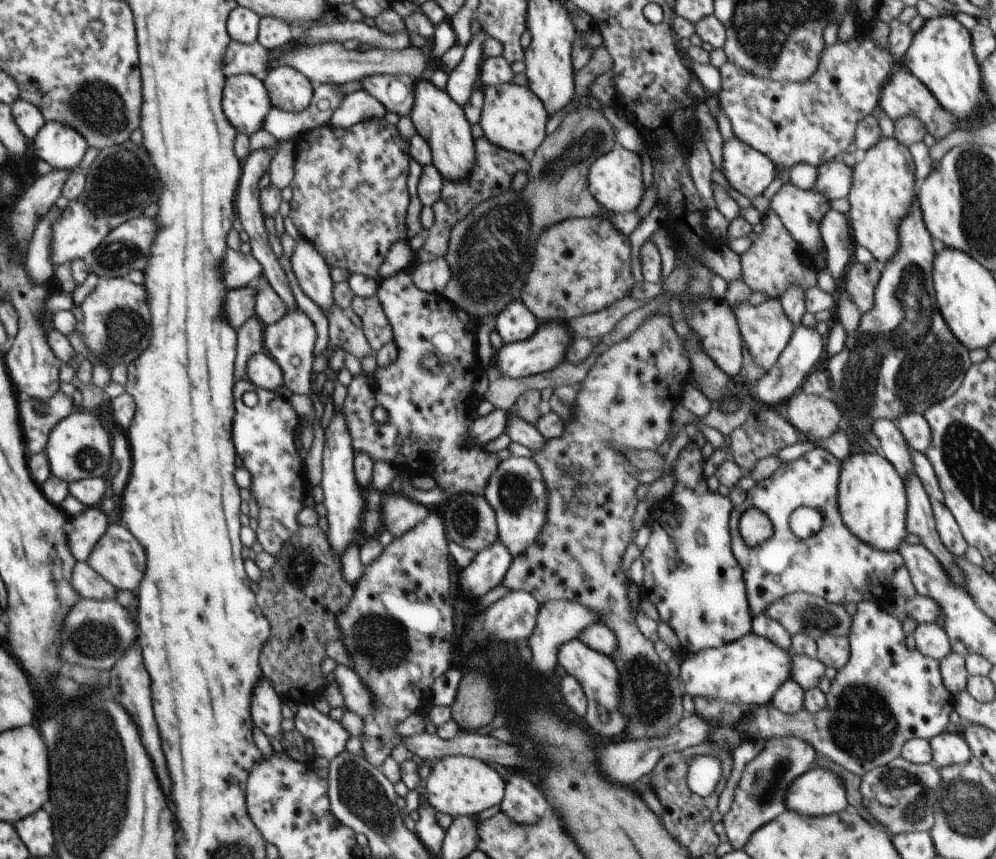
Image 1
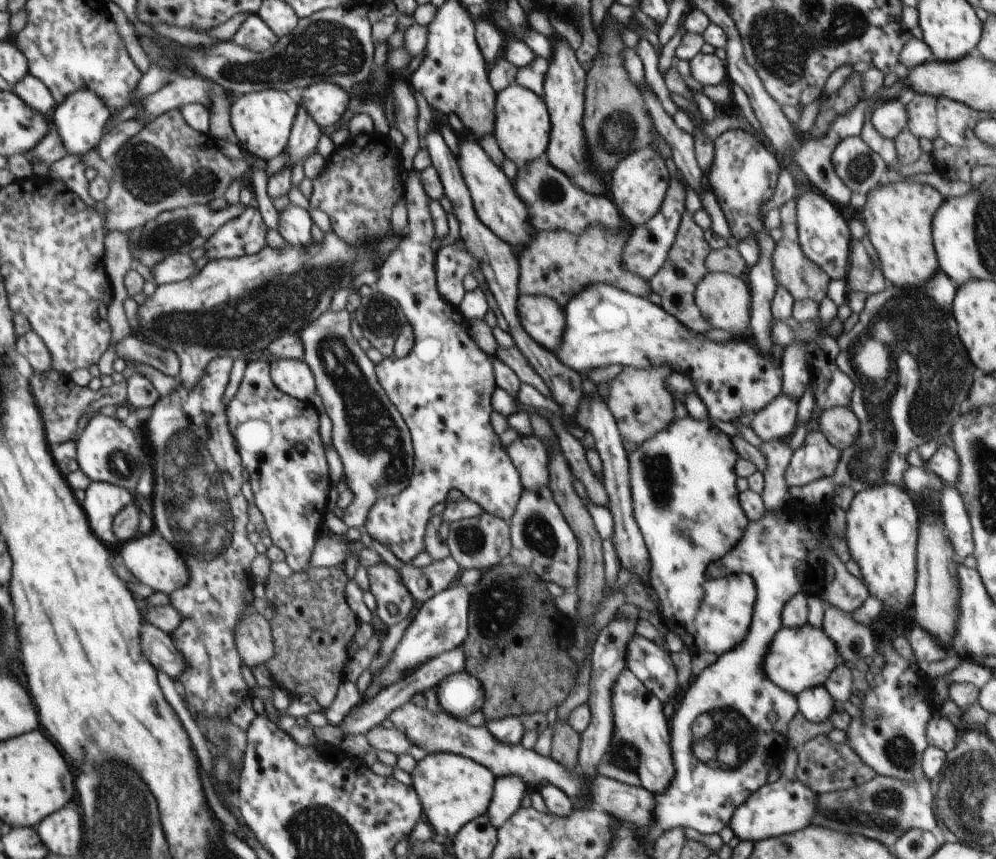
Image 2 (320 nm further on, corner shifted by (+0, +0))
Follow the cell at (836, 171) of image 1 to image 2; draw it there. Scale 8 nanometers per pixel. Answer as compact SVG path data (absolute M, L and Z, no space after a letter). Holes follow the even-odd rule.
M860 135L839 142L832 153L833 167L842 182L859 194L868 194L887 177L888 166Z

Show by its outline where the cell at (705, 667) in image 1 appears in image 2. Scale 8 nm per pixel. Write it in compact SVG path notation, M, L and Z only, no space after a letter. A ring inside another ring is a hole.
M807 622L796 628L783 626L774 635L765 656L763 669L774 684L782 690L797 695L806 689L824 685L840 662L837 644L824 632L822 627L816 628Z

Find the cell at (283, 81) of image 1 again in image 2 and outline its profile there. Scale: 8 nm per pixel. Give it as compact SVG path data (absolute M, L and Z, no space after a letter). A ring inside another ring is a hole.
M326 81L314 83L294 95L322 128L340 122L352 98L346 88Z

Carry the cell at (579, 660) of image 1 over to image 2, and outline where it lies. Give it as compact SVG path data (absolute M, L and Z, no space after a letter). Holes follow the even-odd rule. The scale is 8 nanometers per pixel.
M626 668L618 677L612 689L612 712L613 712L613 736L638 746L640 752L640 768L638 776L642 780L642 786L652 794L662 794L670 780L674 778L674 766L672 766L672 750L670 750L670 730L668 722L662 712L662 702L650 694L644 684L640 682L634 673Z

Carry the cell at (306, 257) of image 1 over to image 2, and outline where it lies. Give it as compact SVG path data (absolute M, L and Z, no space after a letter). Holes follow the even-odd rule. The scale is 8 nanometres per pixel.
M290 204L279 212L278 222L277 231L292 248L297 249L311 244L313 238L310 228L313 221L309 210Z

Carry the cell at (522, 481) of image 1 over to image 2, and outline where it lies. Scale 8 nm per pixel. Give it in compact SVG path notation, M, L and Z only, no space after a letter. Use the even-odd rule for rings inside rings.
M548 486L538 491L523 490L516 512L508 523L512 543L510 555L514 563L534 571L544 583L554 582L565 590L576 588L579 544Z

